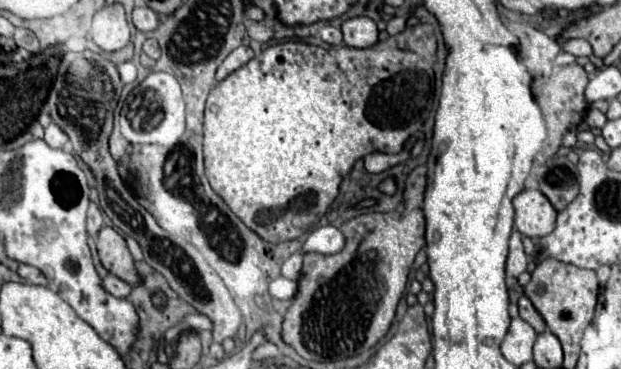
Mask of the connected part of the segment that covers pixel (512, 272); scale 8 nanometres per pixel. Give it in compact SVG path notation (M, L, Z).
M514 229L510 243L508 243L508 259L506 259L506 285L508 287L516 285L516 279L520 273L526 271L526 265L528 265L528 257L522 247L522 235Z

